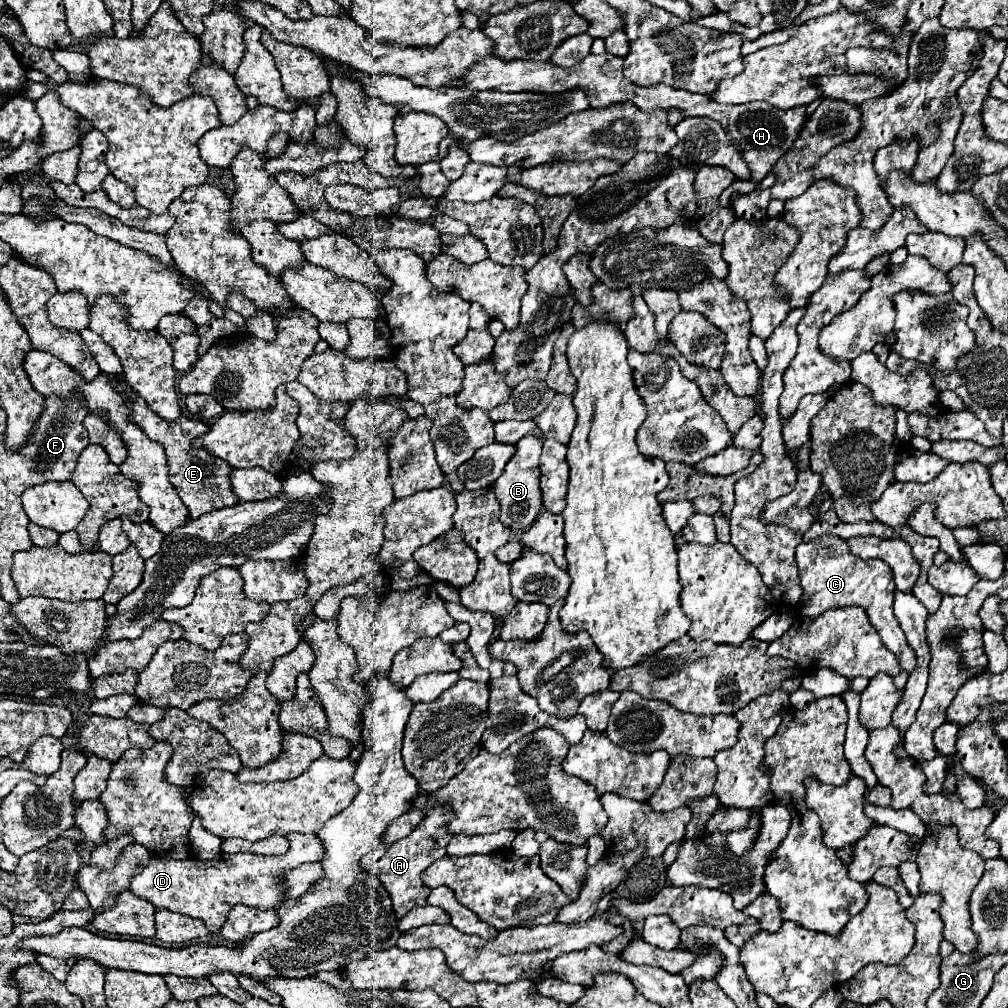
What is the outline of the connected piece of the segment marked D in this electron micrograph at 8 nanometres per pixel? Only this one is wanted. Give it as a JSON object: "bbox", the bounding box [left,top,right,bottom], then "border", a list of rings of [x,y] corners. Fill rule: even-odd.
{"bbox":[132,835,322,933],"border":[[[288,835],[290,851],[280,857],[266,857],[254,853],[220,853],[210,861],[186,859],[186,861],[170,861],[170,859],[152,859],[142,873],[132,879],[132,893],[140,899],[146,899],[154,905],[154,909],[176,911],[194,919],[200,919],[210,933],[218,933],[226,921],[228,909],[236,903],[256,907],[256,909],[274,909],[282,901],[282,873],[290,871],[302,863],[320,861],[322,859],[322,843],[318,843],[316,835]]]}

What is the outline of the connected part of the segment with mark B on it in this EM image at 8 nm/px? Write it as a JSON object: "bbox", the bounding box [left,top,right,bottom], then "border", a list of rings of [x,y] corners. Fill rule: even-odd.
{"bbox":[492,435,542,531],"border":[[[534,435],[522,437],[522,441],[516,443],[518,451],[510,463],[506,463],[506,471],[502,477],[496,479],[492,485],[494,493],[498,495],[500,503],[500,521],[514,529],[514,531],[526,531],[538,517],[542,507],[542,491],[540,491],[540,451],[542,451],[542,439]]]}

